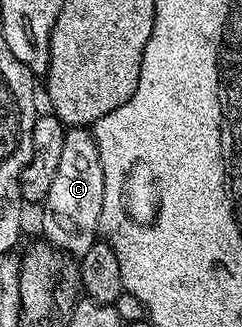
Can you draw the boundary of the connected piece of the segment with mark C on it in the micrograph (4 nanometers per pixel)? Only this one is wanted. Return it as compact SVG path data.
M72 126L65 131L65 144L61 149L60 162L57 163L56 176L46 199L41 203L42 237L55 249L76 258L83 257L99 235L101 207L104 205L104 171L101 168L100 152L97 151L94 134L85 127Z

